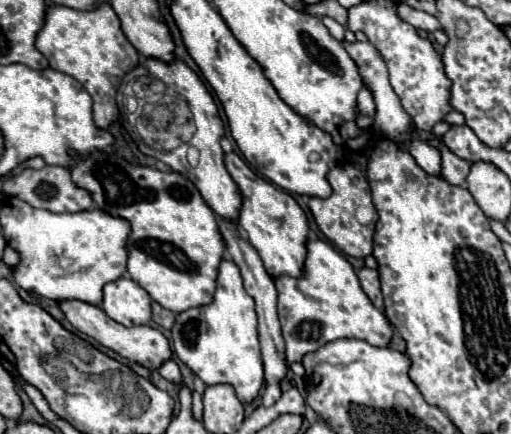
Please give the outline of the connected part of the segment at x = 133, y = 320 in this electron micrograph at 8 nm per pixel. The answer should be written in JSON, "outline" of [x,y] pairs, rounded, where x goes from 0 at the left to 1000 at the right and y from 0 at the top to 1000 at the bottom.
{"outline":[[[249,631],[205,659],[202,714],[225,742],[256,756],[295,742],[295,682]]]}

